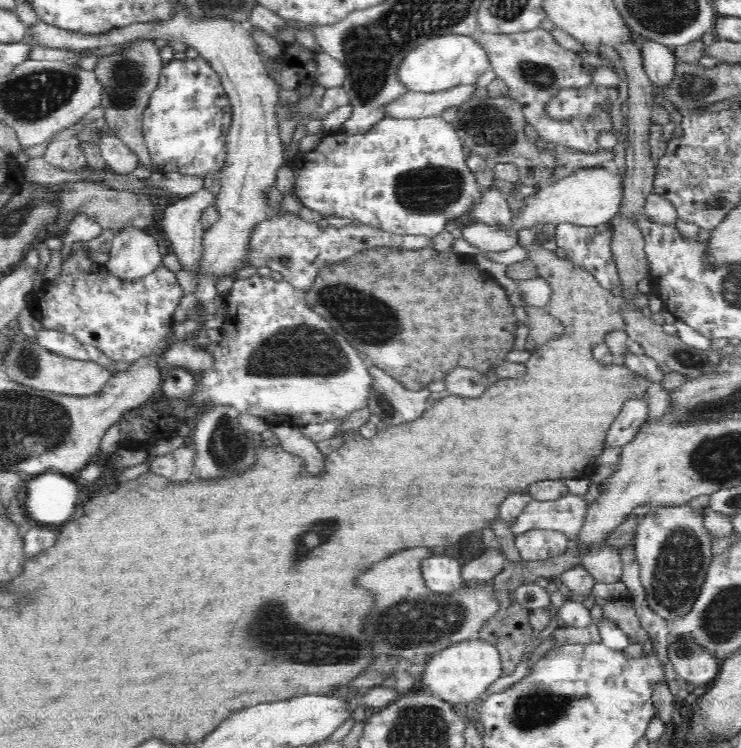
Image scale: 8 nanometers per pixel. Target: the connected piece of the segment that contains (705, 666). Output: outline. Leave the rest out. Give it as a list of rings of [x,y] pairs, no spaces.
[[[692,639],[670,642],[667,655],[680,678],[695,686],[705,686],[712,682],[720,671],[718,658]]]

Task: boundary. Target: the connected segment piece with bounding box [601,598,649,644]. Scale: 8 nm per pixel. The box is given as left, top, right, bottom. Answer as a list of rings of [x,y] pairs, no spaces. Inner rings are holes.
[[[620,598],[605,603],[601,601],[602,617],[616,623],[629,638],[632,644],[644,644],[649,639],[648,633],[641,627],[634,607],[627,598]]]

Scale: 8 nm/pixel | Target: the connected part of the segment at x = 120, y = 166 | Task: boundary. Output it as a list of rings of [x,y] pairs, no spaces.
[[[102,133],[97,140],[102,158],[107,164],[109,172],[128,174],[138,164],[138,155],[126,146],[118,137],[108,133]]]

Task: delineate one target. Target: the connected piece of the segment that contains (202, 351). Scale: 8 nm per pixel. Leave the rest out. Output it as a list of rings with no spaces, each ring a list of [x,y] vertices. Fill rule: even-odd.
[[[176,341],[163,353],[162,362],[158,369],[166,371],[182,368],[188,369],[196,376],[200,376],[214,369],[214,358],[210,348],[194,347],[183,341]]]

